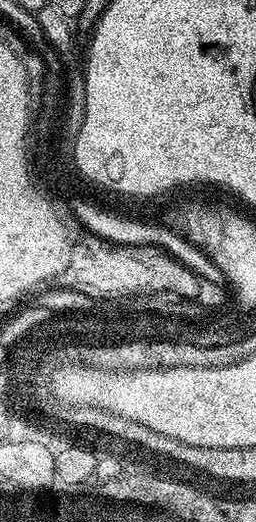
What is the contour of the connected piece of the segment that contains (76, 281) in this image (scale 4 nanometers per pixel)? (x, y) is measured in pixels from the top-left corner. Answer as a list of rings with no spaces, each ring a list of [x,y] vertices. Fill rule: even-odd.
[[[86,232],[69,251],[69,262],[59,281],[64,288],[76,289],[87,296],[119,291],[168,290],[182,299],[193,299],[199,288],[198,276],[171,254],[153,245],[117,245]]]

